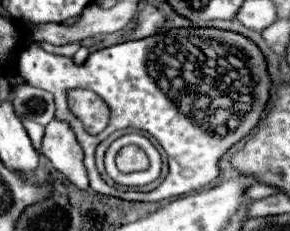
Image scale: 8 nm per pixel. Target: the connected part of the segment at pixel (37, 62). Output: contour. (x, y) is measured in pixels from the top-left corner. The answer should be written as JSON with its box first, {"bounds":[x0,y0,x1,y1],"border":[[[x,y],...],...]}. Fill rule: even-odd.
{"bounds":[17,28,271,202],"border":[[[173,28],[169,32],[163,32],[163,34],[155,34],[155,36],[149,36],[149,38],[141,38],[141,40],[133,40],[133,42],[123,42],[123,44],[115,44],[111,48],[103,48],[103,50],[97,50],[95,54],[89,54],[89,58],[85,60],[85,64],[77,66],[71,58],[50,54],[45,52],[37,42],[32,42],[25,47],[19,53],[19,68],[17,63],[17,72],[19,76],[22,76],[27,84],[51,92],[55,96],[55,120],[61,120],[61,122],[67,122],[69,124],[69,118],[67,118],[67,100],[65,100],[65,92],[71,90],[71,88],[87,88],[87,90],[93,90],[97,96],[101,96],[101,100],[109,106],[111,110],[111,118],[109,118],[109,124],[107,128],[97,134],[97,136],[89,136],[83,128],[71,128],[77,136],[77,142],[81,144],[83,152],[85,152],[85,158],[83,158],[83,164],[87,168],[87,176],[89,176],[89,188],[101,196],[113,196],[113,198],[119,198],[119,200],[133,200],[133,202],[157,202],[157,200],[165,200],[165,198],[177,198],[181,194],[189,194],[189,192],[195,192],[195,190],[201,190],[205,186],[209,186],[213,180],[217,180],[221,176],[221,158],[225,156],[225,152],[235,146],[239,140],[243,140],[245,136],[251,134],[251,130],[259,124],[261,120],[261,114],[269,102],[269,94],[271,94],[271,76],[269,76],[269,70],[267,70],[267,60],[261,52],[261,48],[251,42],[249,38],[245,38],[243,34],[237,34],[237,32],[229,32],[229,30],[219,30],[219,28]],[[121,128],[135,128],[135,130],[145,130],[149,132],[159,144],[163,150],[167,150],[167,158],[169,158],[169,174],[167,178],[151,192],[121,192],[117,188],[111,188],[107,186],[101,178],[99,178],[99,172],[95,168],[95,148],[101,140],[105,140],[109,134],[113,134],[113,130],[121,130]]]}

